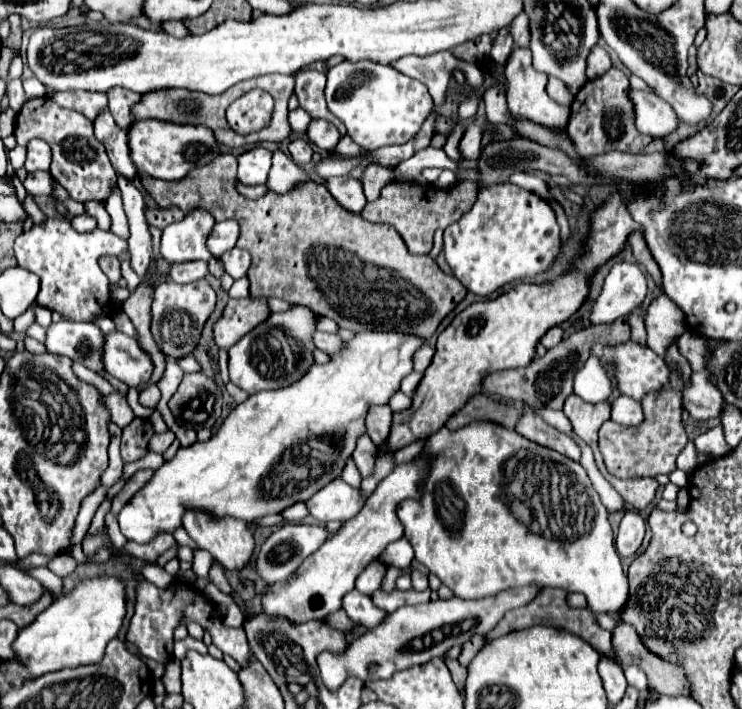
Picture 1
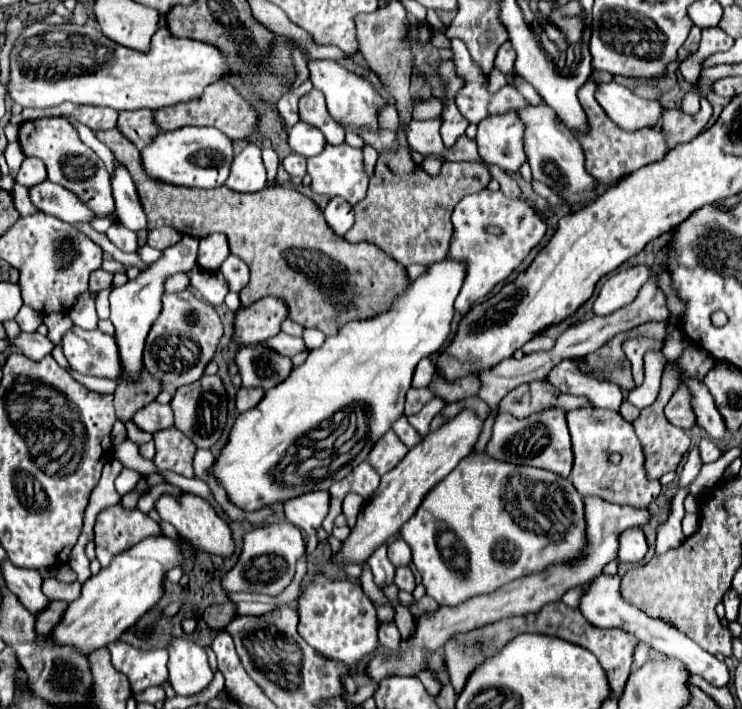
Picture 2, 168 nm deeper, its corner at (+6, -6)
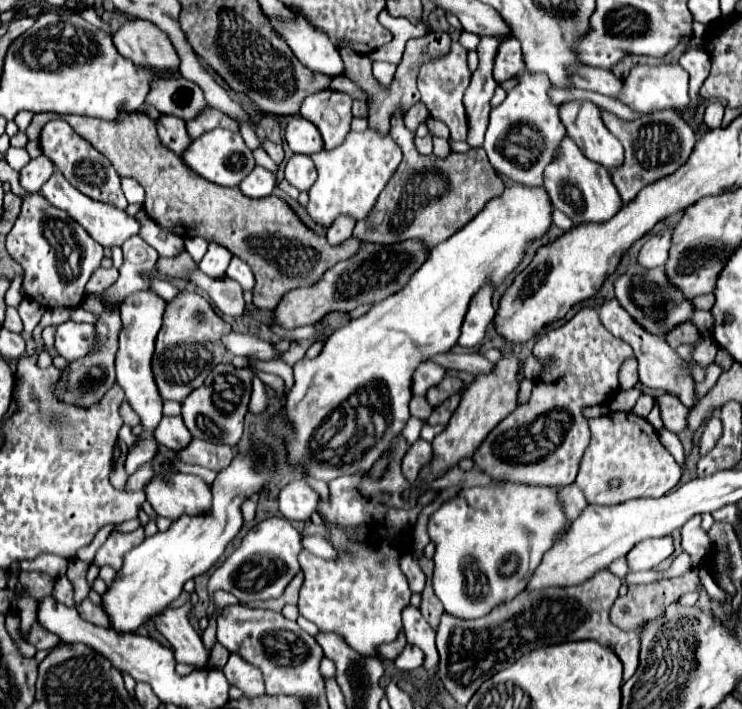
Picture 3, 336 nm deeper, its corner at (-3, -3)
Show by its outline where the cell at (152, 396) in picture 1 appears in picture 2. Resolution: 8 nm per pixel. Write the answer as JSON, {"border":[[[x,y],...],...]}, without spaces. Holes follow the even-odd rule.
{"border":[[[152,401],[142,411],[136,413],[134,423],[136,423],[138,429],[148,431],[148,433],[156,433],[160,429],[168,429],[168,427],[174,425],[172,409],[170,409],[170,405],[160,405],[160,403]]]}

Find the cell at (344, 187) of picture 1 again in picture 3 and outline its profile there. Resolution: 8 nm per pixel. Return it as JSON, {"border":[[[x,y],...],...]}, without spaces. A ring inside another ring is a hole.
{"border":[[[341,214],[339,218],[335,218],[335,222],[327,228],[327,240],[331,244],[339,244],[343,240],[347,240],[353,232],[353,226],[355,226],[357,220],[353,220],[353,216],[349,214]]]}

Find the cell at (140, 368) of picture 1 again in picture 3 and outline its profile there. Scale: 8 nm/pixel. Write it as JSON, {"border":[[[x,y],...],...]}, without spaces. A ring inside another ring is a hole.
{"border":[[[69,320],[57,326],[55,350],[69,362],[75,362],[91,352],[97,352],[97,346],[99,338],[93,324],[77,324]]]}

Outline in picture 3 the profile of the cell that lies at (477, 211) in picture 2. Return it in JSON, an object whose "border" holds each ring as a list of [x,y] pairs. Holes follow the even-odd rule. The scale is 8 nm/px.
{"border":[[[489,282],[471,298],[469,302],[469,310],[465,314],[463,320],[463,330],[461,330],[461,338],[459,344],[461,346],[475,346],[483,340],[485,336],[485,328],[489,326],[489,322],[493,320],[495,308],[491,304],[491,296],[493,296],[493,284],[489,286]]]}

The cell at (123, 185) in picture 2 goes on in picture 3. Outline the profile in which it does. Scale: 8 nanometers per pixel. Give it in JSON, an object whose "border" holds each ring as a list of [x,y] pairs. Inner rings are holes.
{"border":[[[141,208],[135,214],[135,220],[139,222],[139,236],[149,246],[153,246],[159,252],[159,256],[175,256],[183,248],[183,238],[159,226],[153,218],[145,214],[145,208]]]}

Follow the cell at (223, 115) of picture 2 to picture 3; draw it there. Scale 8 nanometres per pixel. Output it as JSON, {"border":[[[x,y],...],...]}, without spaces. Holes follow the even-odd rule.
{"border":[[[205,108],[197,118],[189,120],[187,132],[189,132],[189,138],[199,138],[201,134],[205,134],[205,132],[217,128],[217,126],[239,132],[239,124],[235,120],[231,120],[229,116],[225,116],[223,112],[215,110],[215,108]]]}

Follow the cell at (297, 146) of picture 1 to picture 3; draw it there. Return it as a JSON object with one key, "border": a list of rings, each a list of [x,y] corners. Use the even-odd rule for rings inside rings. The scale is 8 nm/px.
{"border":[[[293,154],[287,160],[287,166],[285,166],[285,178],[289,180],[289,184],[293,184],[295,188],[299,188],[301,192],[309,190],[313,186],[315,178],[317,178],[317,170],[313,166],[311,156]]]}

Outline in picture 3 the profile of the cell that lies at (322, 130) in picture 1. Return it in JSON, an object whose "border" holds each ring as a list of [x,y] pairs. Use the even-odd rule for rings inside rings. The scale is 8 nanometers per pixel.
{"border":[[[297,116],[293,118],[287,128],[285,128],[285,140],[289,144],[289,148],[295,154],[315,154],[323,150],[323,140],[321,134],[317,130],[317,126],[313,126],[309,120]]]}

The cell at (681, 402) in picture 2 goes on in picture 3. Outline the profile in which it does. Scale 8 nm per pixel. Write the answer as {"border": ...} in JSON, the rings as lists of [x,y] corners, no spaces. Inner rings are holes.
{"border":[[[661,394],[657,396],[659,404],[661,404],[661,418],[667,430],[679,434],[687,428],[687,416],[689,416],[689,408],[685,404],[681,404],[681,400],[673,394]]]}

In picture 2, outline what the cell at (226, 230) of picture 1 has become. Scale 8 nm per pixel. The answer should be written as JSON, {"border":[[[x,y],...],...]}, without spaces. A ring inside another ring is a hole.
{"border":[[[214,233],[210,237],[200,239],[200,249],[198,249],[198,267],[204,271],[218,271],[222,261],[230,255],[226,237],[222,233]]]}

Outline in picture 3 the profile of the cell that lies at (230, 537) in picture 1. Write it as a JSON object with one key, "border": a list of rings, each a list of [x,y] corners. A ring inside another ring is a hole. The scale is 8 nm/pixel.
{"border":[[[175,474],[173,478],[153,478],[145,488],[151,508],[165,518],[177,520],[183,514],[203,516],[211,508],[211,488],[193,474]]]}

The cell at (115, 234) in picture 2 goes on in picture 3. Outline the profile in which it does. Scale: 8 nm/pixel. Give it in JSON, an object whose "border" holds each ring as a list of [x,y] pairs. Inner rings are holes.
{"border":[[[131,236],[123,244],[123,266],[119,270],[119,280],[99,294],[101,304],[105,302],[119,302],[133,290],[147,290],[149,278],[147,274],[153,272],[153,264],[157,262],[157,252],[143,242],[139,236]]]}

